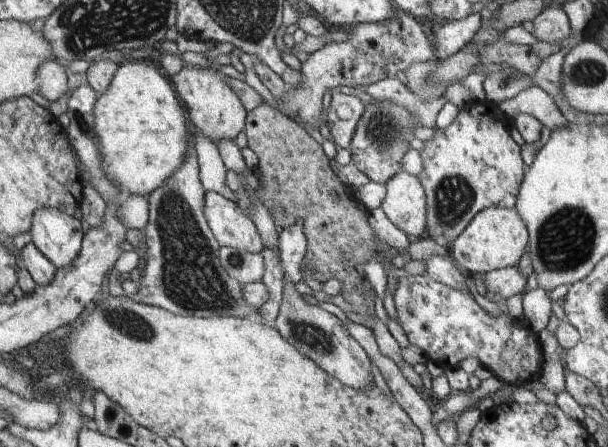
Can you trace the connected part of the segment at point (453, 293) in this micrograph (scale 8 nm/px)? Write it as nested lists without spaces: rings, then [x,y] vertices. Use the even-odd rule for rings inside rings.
[[[429,274],[401,277],[394,294],[394,303],[400,328],[403,328],[411,344],[421,348],[424,356],[441,367],[457,368],[468,356],[476,356],[480,364],[487,367],[501,381],[519,385],[537,377],[542,363],[542,352],[537,336],[524,322],[514,321],[509,314],[502,312],[499,320],[487,315],[479,306],[471,292],[453,288],[436,281]]]

